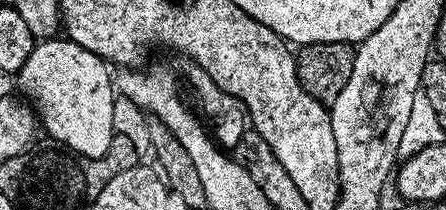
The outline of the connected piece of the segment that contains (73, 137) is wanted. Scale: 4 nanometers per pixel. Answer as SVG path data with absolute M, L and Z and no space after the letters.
M47 37L36 42L33 53L29 53L29 61L25 61L18 71L17 87L33 104L42 130L44 127L59 142L56 144L92 159L101 157L101 153L109 149L111 136L117 131L117 92L113 86L112 72L107 70L108 64L89 49L72 43L66 37Z

